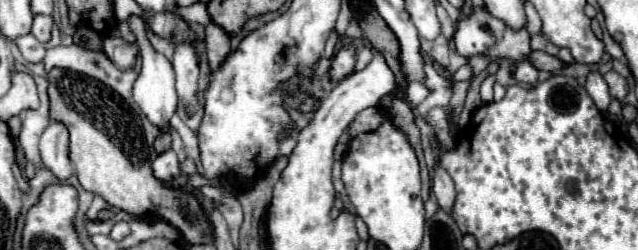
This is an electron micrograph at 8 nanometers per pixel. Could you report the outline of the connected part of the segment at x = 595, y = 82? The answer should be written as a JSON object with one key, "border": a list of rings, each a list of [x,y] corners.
{"border":[[[591,71],[591,73],[587,75],[585,87],[587,87],[589,95],[593,97],[595,105],[599,107],[599,111],[601,111],[601,113],[607,113],[609,103],[611,103],[611,95],[609,95],[609,87],[605,85],[603,77],[601,77],[597,71]]]}

